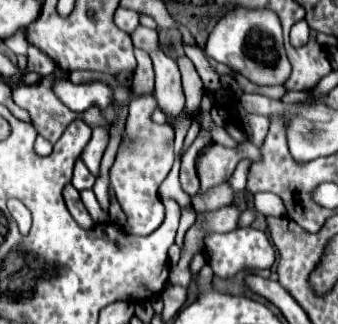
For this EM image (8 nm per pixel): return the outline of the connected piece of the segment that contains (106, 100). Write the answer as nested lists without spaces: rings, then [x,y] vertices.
[[[68,77],[56,81],[56,95],[76,113],[84,113],[90,107],[106,109],[114,99],[112,89],[106,83],[82,83],[74,85]]]

